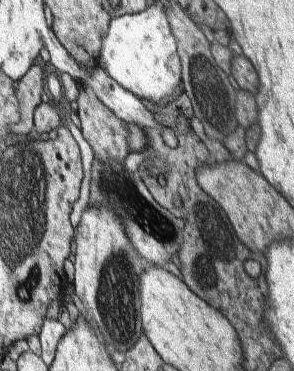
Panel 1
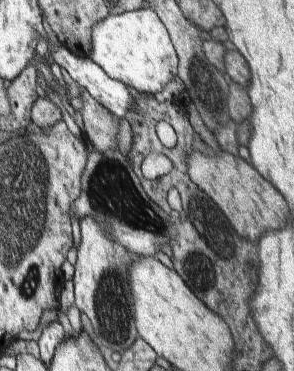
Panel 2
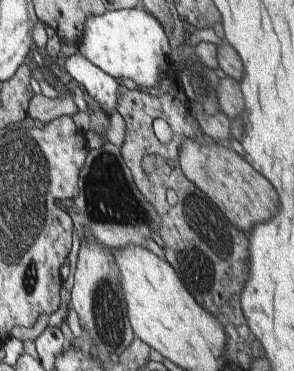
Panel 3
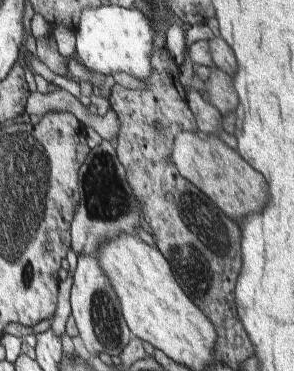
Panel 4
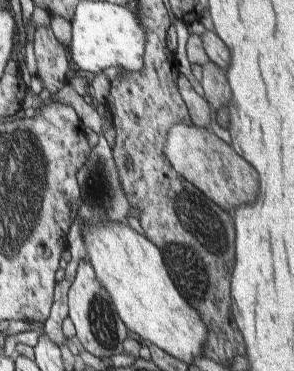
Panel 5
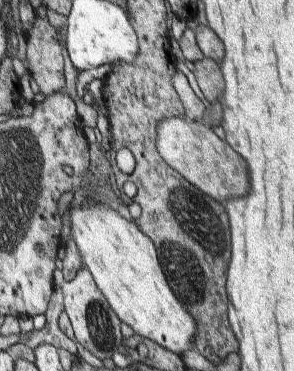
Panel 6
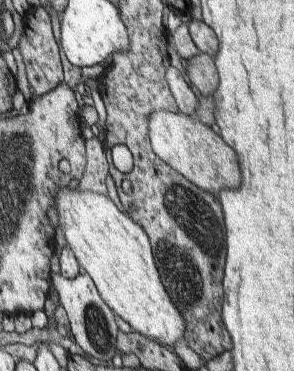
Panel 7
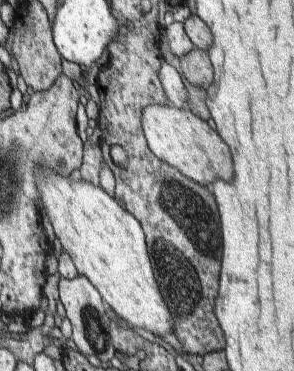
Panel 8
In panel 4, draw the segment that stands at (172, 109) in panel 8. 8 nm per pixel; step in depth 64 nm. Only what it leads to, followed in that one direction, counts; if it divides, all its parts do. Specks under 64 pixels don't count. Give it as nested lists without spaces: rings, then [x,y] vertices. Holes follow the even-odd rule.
[[[177,132],[171,148],[171,160],[179,174],[197,186],[225,216],[239,220],[249,212],[259,212],[267,200],[267,184],[259,172],[255,172],[237,150],[225,146],[217,136],[201,136],[191,132]]]

